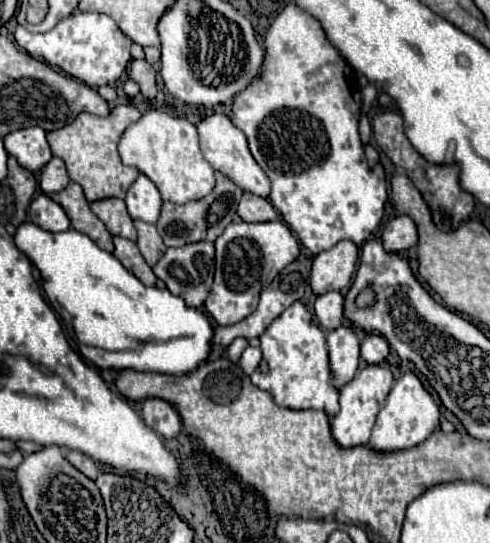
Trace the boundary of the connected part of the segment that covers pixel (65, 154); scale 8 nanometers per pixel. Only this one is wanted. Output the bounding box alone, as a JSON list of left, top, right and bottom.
[47,104,141,202]

